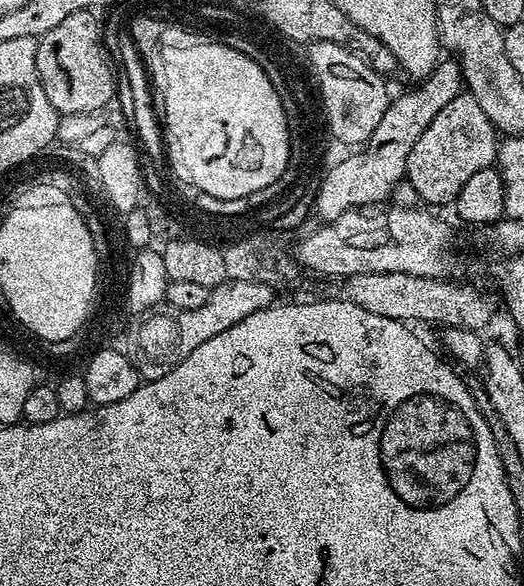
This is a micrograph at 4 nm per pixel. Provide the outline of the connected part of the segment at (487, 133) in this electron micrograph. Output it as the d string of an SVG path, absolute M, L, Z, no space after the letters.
M461 94L446 102L446 106L442 106L442 110L434 114L434 122L430 122L426 130L422 130L418 142L414 143L414 148L410 151L404 175L406 184L426 203L451 205L458 190L466 186L473 174L478 174L478 170L493 167L497 160L496 128L490 118L486 118L482 106L478 106L473 96Z

